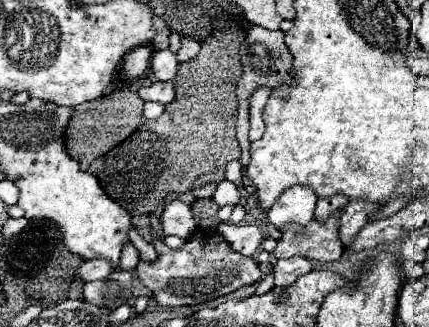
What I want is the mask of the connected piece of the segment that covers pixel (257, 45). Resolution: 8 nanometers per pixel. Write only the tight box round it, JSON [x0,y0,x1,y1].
[236,25,292,167]

